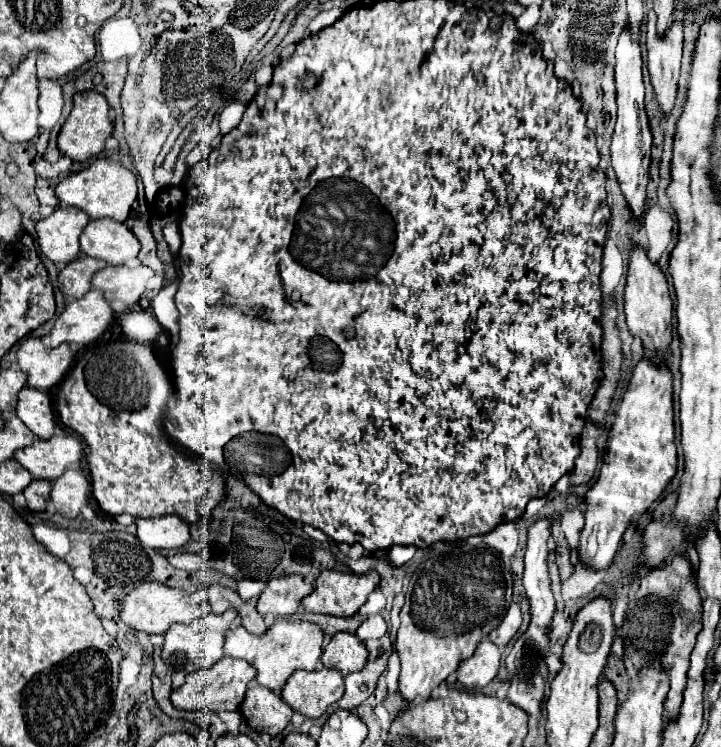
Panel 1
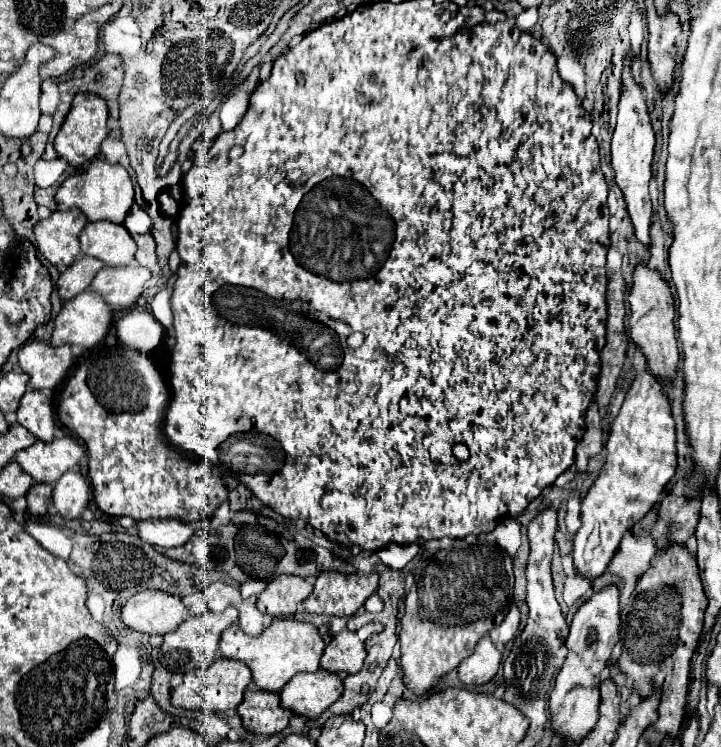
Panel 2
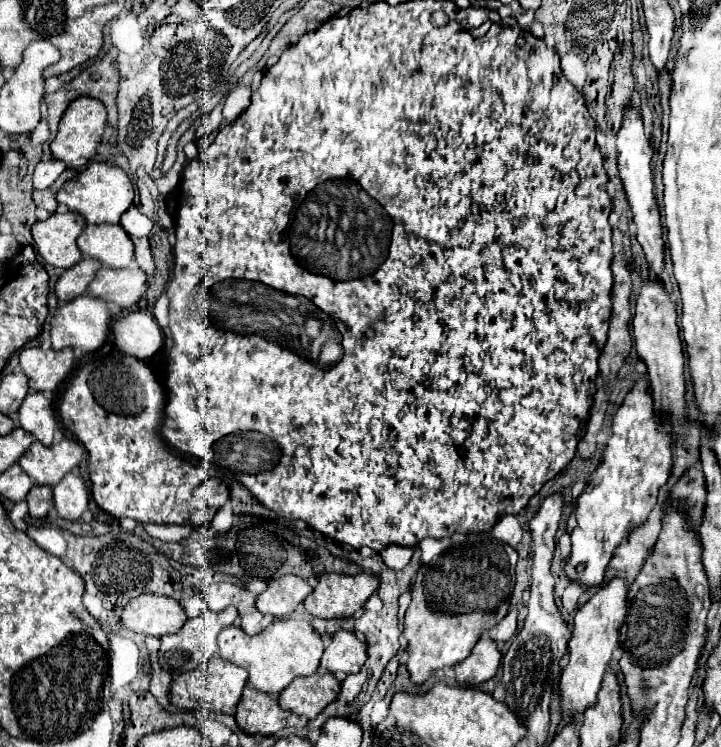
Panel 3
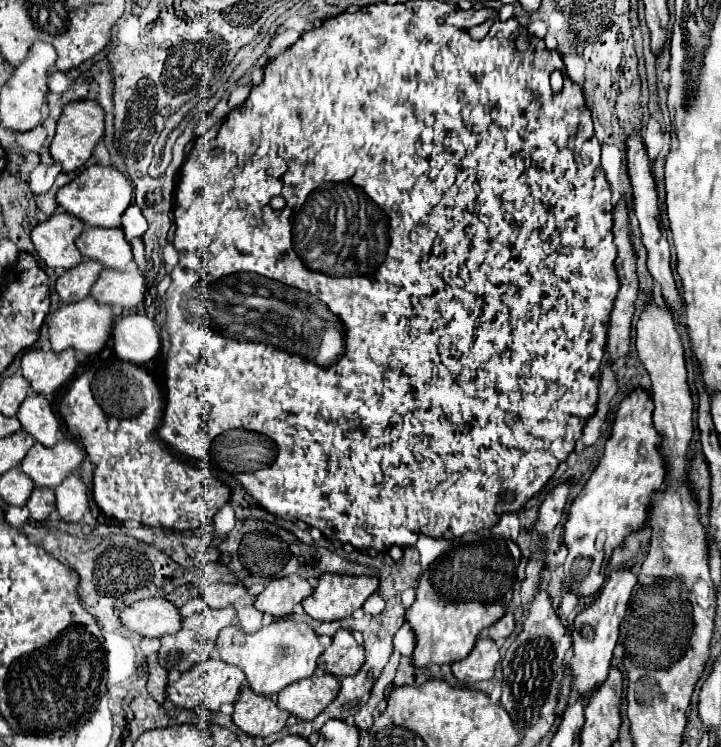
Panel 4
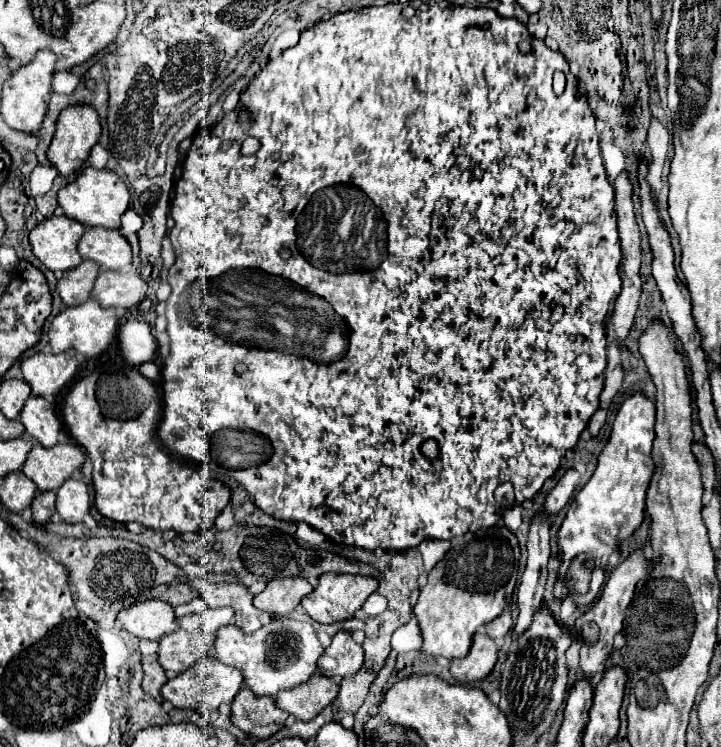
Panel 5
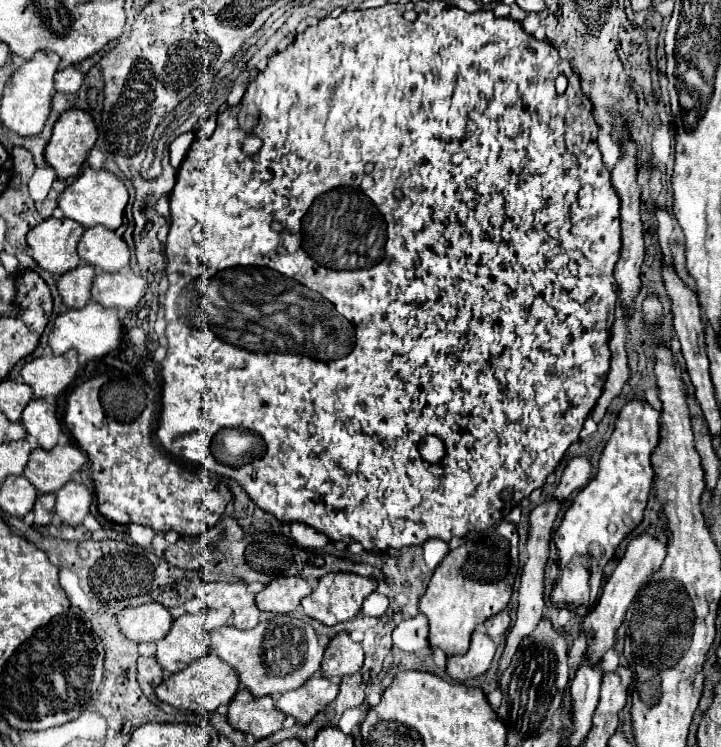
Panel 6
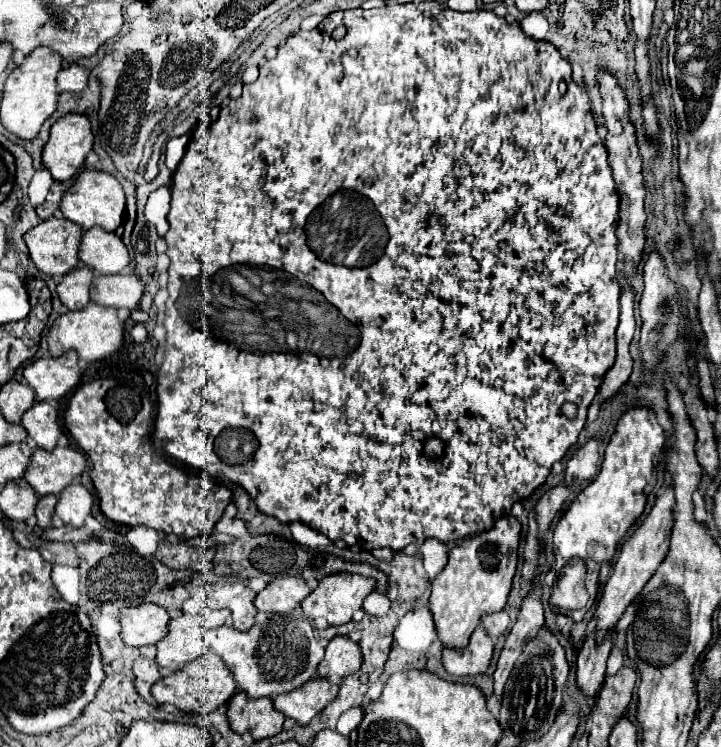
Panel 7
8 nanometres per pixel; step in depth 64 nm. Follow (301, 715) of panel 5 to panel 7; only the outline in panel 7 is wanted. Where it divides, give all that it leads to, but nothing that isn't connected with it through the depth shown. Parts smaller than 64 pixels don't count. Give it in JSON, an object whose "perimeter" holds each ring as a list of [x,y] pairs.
{"perimeter":[[[312,678],[308,684],[274,698],[274,708],[298,724],[308,724],[316,714],[322,712],[338,694],[338,686],[330,684],[326,678]]]}

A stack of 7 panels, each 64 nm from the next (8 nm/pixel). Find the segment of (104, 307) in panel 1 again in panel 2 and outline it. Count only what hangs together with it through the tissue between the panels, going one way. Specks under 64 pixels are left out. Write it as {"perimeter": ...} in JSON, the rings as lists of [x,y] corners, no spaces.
{"perimeter":[[[82,292],[68,300],[60,314],[54,318],[52,346],[78,344],[82,348],[94,348],[104,340],[112,322],[112,310],[96,292]]]}

